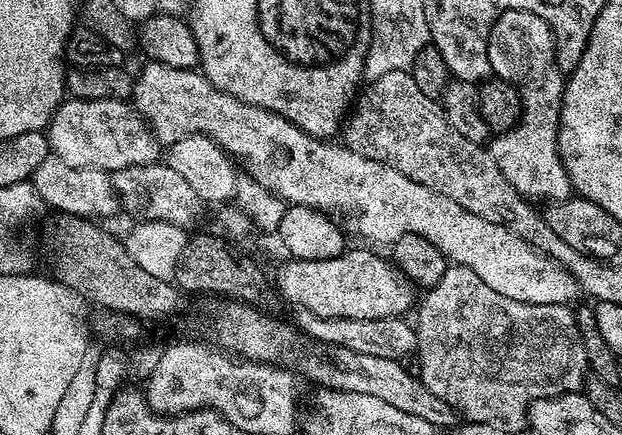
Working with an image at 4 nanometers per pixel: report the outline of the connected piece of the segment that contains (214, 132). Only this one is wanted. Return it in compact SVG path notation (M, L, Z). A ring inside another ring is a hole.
M146 61L144 65L145 67L141 71L136 71L131 102L136 110L139 111L141 117L145 119L145 123L149 125L150 130L153 131L153 135L155 135L162 147L167 148L171 144L175 144L175 140L183 140L183 136L191 136L192 134L207 136L211 140L218 142L222 150L230 158L236 160L238 163L246 162L257 173L254 174L256 181L267 187L276 198L281 199L282 202L289 206L306 206L312 210L322 212L334 212L333 210L338 210L339 213L346 214L349 217L349 222L353 225L354 232L359 237L366 238L369 241L366 243L369 244L377 244L373 242L392 244L399 240L399 236L407 236L408 234L423 236L427 240L431 240L431 244L435 244L435 248L439 248L439 252L443 252L445 259L452 263L452 265L471 268L475 272L475 276L479 276L479 280L483 280L483 284L487 284L487 288L492 288L495 292L499 292L499 296L511 296L511 300L523 300L527 304L563 304L564 306L576 303L576 298L579 296L582 297L583 291L581 286L575 280L575 276L571 276L571 272L567 272L565 266L560 266L553 258L548 258L546 254L541 254L535 248L531 248L531 244L527 244L527 240L515 236L515 232L503 228L503 224L491 224L491 220L483 220L483 216L475 216L475 212L467 212L467 208L462 208L460 204L455 204L455 200L447 200L447 196L443 196L439 192L435 192L431 188L427 188L407 176L403 176L403 172L399 172L379 160L371 160L370 158L359 156L359 152L350 150L344 144L332 146L334 144L332 141L312 138L310 134L303 132L295 124L291 124L289 119L284 118L282 114L276 114L270 110L252 106L235 96L231 96L227 92L223 92L219 88L215 88L215 84L211 84L211 80L207 80L200 69L184 70L183 68L170 68L167 64L150 61Z

